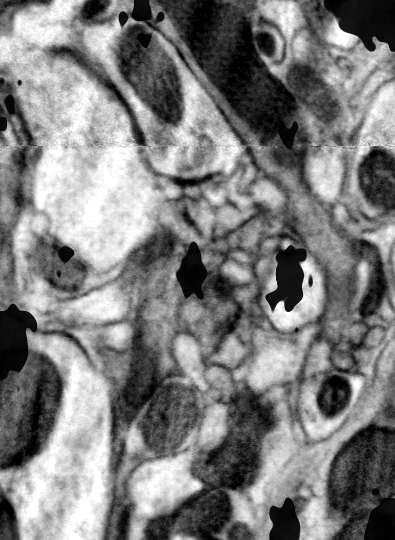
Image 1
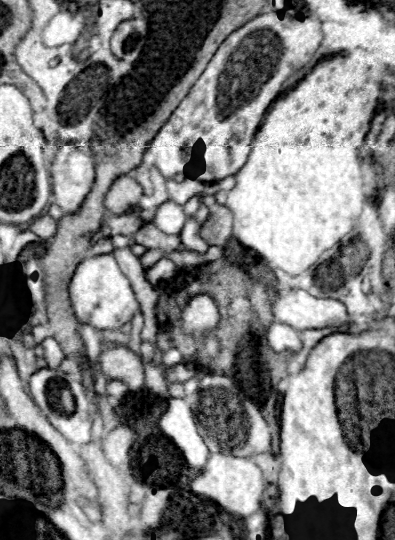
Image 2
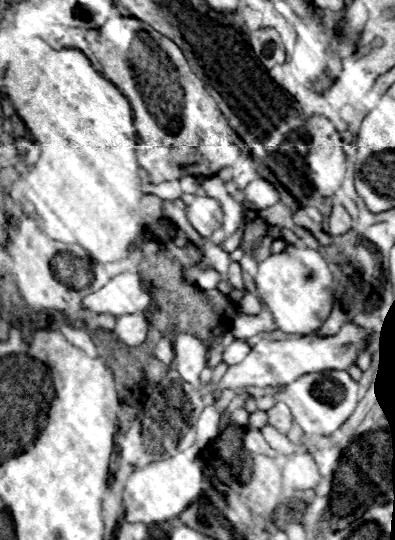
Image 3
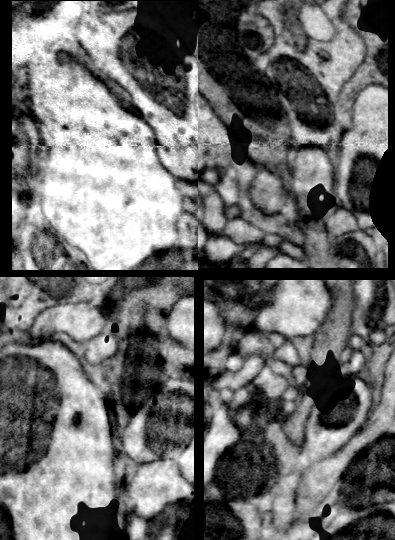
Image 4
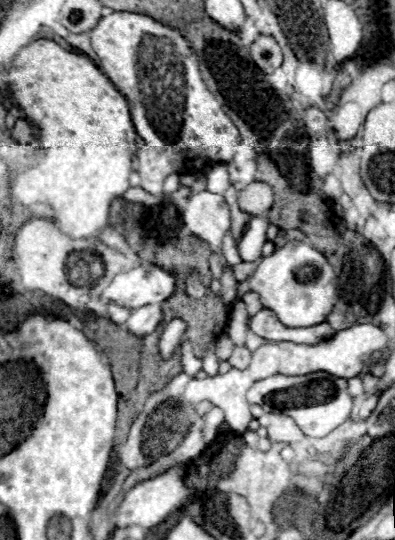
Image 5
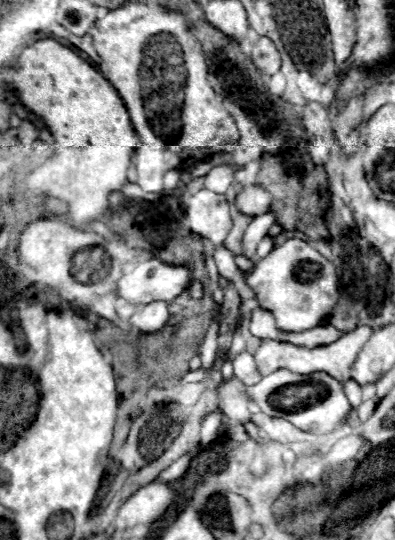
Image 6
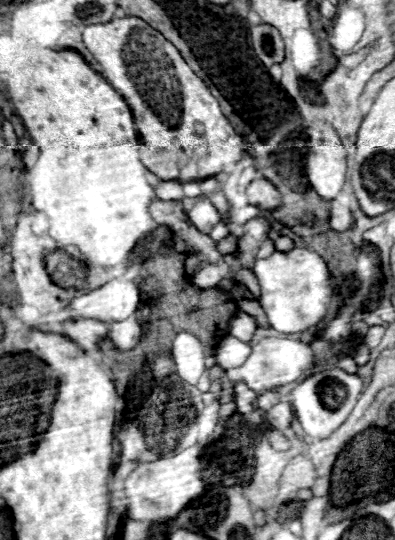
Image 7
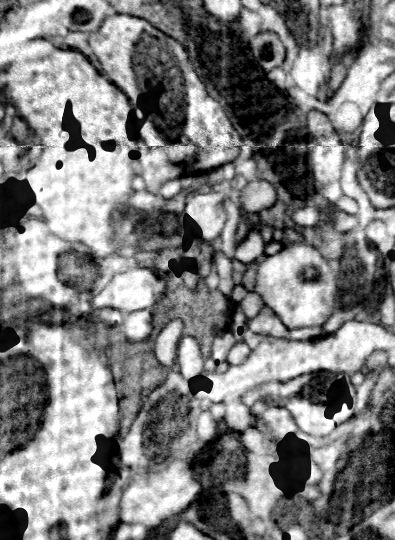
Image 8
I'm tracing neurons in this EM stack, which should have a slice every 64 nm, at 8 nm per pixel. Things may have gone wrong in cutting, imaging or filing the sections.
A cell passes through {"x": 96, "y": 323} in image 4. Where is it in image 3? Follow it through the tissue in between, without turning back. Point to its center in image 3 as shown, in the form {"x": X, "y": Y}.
{"x": 125, "y": 295}

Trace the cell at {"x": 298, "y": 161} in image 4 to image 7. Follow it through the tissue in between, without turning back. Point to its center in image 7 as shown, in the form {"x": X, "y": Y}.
{"x": 326, "y": 163}

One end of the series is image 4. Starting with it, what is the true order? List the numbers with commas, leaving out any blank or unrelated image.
4, 2, 1, 7, 3, 8, 5, 6

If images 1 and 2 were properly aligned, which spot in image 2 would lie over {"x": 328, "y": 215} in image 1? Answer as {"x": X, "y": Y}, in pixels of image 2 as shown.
{"x": 66, "y": 215}

